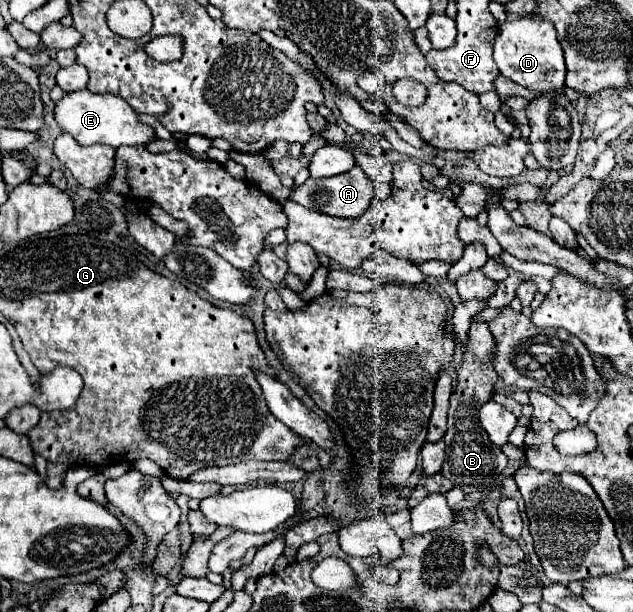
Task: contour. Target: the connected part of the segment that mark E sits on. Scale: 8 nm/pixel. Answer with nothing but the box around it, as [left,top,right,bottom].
[55,90,157,146]

